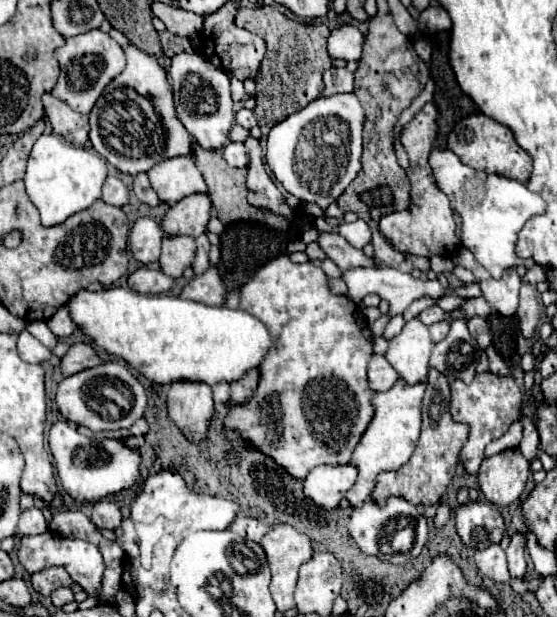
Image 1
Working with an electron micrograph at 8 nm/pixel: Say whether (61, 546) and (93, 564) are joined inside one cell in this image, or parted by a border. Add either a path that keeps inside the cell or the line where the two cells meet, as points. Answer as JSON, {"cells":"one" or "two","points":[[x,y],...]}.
{"cells":"one","points":[[74,556]]}

